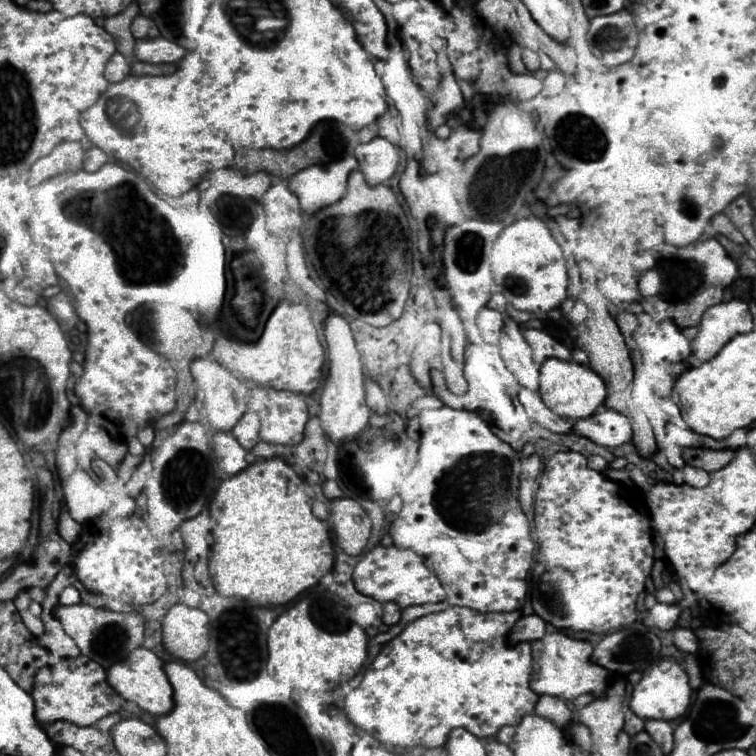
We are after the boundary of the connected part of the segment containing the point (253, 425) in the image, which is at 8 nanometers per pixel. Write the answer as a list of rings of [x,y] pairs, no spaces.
[[[247,411],[241,417],[241,421],[231,429],[231,433],[241,443],[243,449],[247,449],[247,451],[253,449],[259,441],[259,417],[255,413]]]

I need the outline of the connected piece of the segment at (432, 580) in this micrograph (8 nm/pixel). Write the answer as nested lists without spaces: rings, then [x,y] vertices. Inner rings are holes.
[[[377,545],[369,553],[365,553],[353,569],[353,583],[361,595],[373,597],[379,603],[395,603],[401,609],[411,605],[439,603],[447,597],[437,575],[423,563],[423,559],[411,549],[399,549],[395,545]]]

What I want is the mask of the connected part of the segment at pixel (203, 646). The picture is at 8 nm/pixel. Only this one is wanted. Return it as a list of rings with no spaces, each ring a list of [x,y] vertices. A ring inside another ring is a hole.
[[[175,603],[162,620],[162,637],[165,649],[171,657],[188,664],[197,661],[209,647],[209,617],[201,609]]]

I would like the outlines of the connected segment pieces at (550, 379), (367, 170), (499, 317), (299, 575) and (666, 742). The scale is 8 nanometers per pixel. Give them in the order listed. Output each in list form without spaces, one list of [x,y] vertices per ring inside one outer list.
[[[547,359],[539,369],[539,395],[543,403],[563,419],[583,419],[595,413],[607,397],[605,381],[587,365],[563,359]]]
[[[375,137],[367,143],[359,143],[353,151],[359,161],[359,171],[369,185],[385,183],[397,169],[399,147],[383,137]]]
[[[481,309],[477,313],[477,327],[487,343],[497,345],[501,331],[505,327],[505,315],[499,311],[493,311],[493,309]]]
[[[281,457],[259,459],[241,473],[225,479],[209,503],[215,523],[209,571],[215,587],[225,597],[239,597],[259,607],[285,605],[301,591],[315,585],[333,567],[333,545],[329,529],[311,513],[311,497],[305,491],[303,479]]]
[[[647,721],[645,731],[661,747],[661,751],[665,755],[671,753],[671,747],[673,747],[673,727],[671,727],[671,723],[667,723],[667,721]]]

